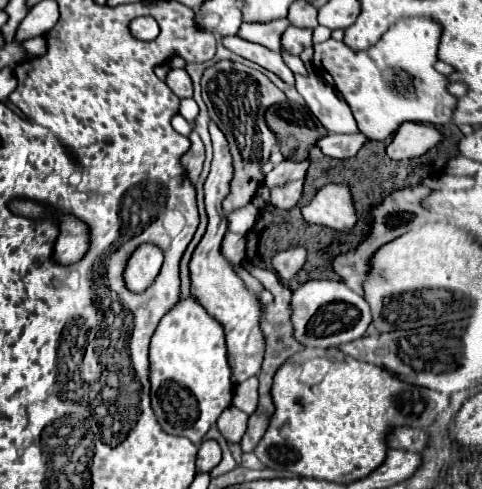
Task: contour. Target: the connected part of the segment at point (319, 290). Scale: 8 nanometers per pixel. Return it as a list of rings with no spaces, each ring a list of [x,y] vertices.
[[[341,281],[303,283],[299,289],[293,291],[289,307],[291,307],[293,337],[303,347],[321,347],[321,349],[339,347],[343,343],[359,339],[371,321],[369,305],[365,305],[365,299],[347,289]]]

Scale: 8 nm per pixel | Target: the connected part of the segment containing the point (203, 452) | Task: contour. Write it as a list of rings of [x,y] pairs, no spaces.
[[[207,439],[201,443],[197,453],[197,473],[211,471],[221,461],[221,447],[215,439]]]

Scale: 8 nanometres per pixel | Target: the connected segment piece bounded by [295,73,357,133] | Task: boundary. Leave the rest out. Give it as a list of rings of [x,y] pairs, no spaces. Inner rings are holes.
[[[315,73],[309,77],[295,75],[297,91],[305,99],[311,113],[329,133],[355,133],[357,123],[345,101],[335,95],[335,89],[321,81]]]

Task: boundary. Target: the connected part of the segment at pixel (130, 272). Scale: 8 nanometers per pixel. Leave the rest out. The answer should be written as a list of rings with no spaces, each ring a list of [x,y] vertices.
[[[141,245],[127,263],[127,271],[125,271],[127,289],[135,293],[147,289],[157,277],[161,263],[163,263],[161,249],[155,249],[155,245]]]

